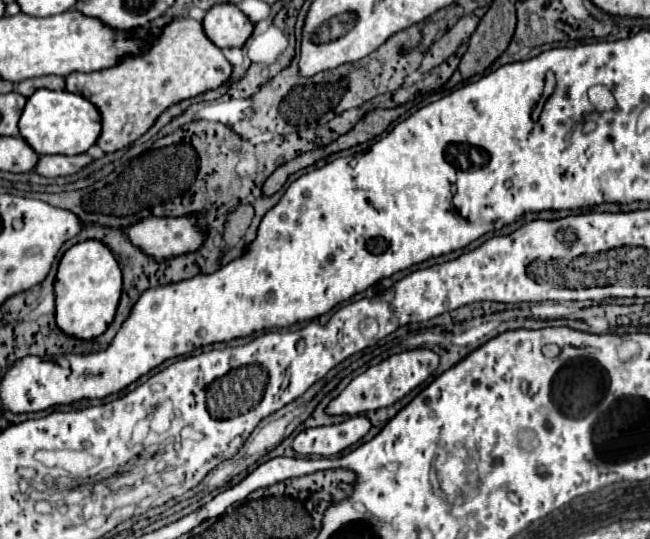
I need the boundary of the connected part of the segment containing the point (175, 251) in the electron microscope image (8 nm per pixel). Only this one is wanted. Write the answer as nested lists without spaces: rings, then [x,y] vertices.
[[[150,215],[141,219],[141,223],[133,223],[129,227],[129,241],[135,247],[141,247],[145,255],[153,255],[155,259],[173,259],[177,255],[183,255],[185,251],[197,251],[205,243],[205,231],[201,231],[196,225],[196,217],[155,217]]]

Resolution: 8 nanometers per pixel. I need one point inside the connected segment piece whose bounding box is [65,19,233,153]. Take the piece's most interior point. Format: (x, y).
(183, 63)

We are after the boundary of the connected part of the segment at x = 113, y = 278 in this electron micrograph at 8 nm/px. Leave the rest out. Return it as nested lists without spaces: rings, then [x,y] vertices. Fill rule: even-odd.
[[[101,241],[73,245],[59,261],[55,279],[57,327],[69,337],[97,339],[111,325],[121,297],[121,269],[113,253]]]

